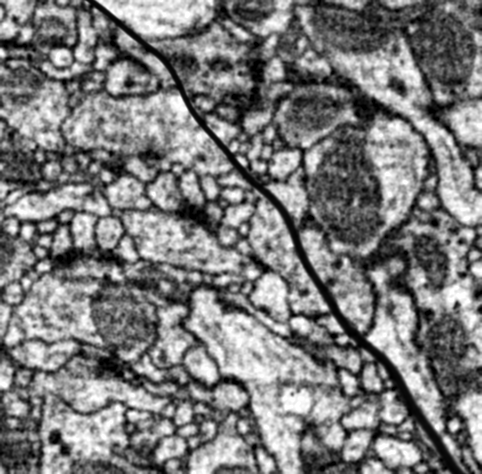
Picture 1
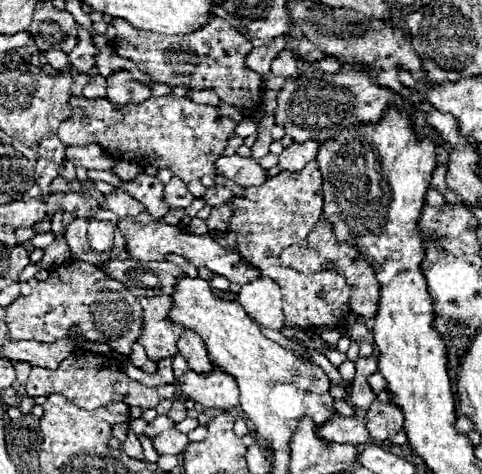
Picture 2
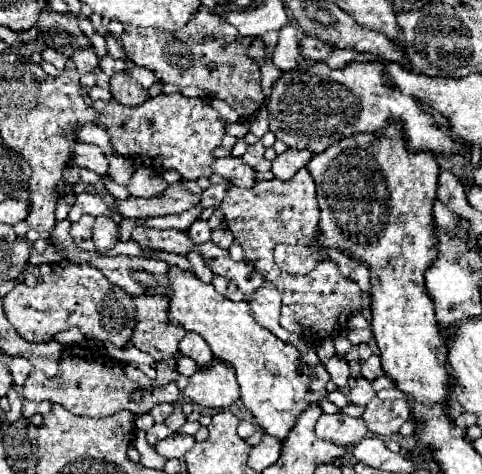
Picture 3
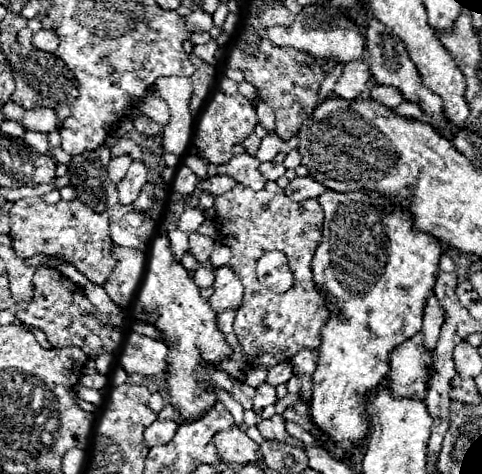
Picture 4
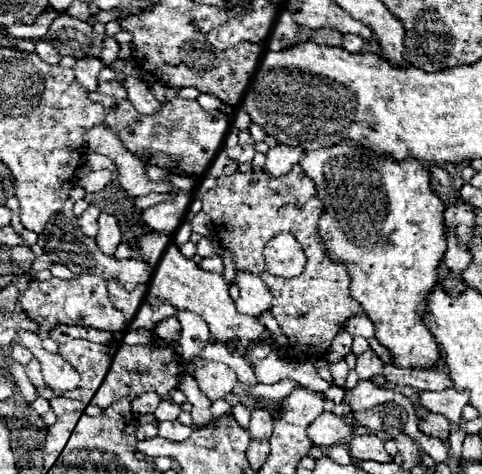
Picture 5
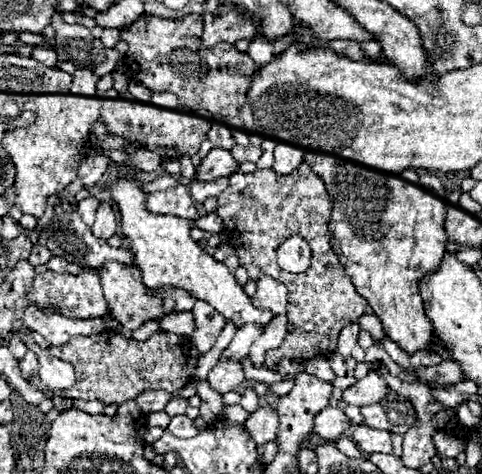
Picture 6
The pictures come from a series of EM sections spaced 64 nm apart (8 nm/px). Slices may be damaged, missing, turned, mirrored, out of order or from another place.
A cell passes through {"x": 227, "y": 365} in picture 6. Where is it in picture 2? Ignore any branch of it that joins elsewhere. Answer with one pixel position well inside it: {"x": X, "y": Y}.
{"x": 219, "y": 391}

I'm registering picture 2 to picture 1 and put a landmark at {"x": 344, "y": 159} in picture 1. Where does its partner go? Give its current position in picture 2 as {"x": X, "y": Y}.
{"x": 356, "y": 147}

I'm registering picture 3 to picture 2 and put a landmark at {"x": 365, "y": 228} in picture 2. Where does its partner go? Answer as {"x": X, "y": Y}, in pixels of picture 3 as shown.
{"x": 362, "y": 234}

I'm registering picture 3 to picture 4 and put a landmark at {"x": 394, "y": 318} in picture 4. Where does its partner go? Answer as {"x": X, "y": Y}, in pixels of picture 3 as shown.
{"x": 417, "y": 248}

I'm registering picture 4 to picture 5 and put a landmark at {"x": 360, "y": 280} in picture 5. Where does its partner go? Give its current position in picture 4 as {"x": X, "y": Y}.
{"x": 331, "y": 322}

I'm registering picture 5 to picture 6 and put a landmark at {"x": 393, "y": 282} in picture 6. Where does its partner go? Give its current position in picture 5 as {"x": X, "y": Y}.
{"x": 390, "y": 287}

